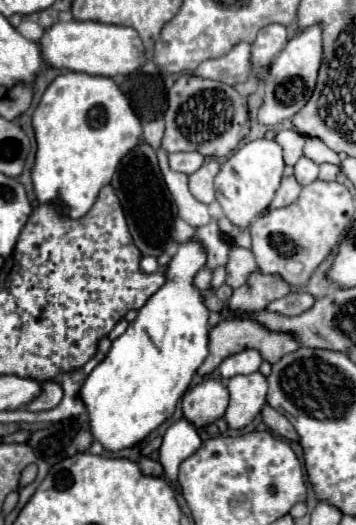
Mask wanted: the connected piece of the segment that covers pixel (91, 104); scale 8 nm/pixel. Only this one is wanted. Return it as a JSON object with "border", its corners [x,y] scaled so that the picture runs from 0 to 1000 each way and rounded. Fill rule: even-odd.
{"border":[[[202,133],[157,145],[152,156],[129,168],[107,206],[90,217],[90,240],[107,270],[101,309],[90,320],[101,377],[107,385],[163,385],[197,415],[225,415],[258,396],[281,358],[315,343],[315,331],[326,328],[326,316],[348,293],[360,293],[360,286],[371,286],[371,278],[382,278],[382,270],[399,263],[399,236],[376,217],[354,179],[315,149],[253,145]]]}

